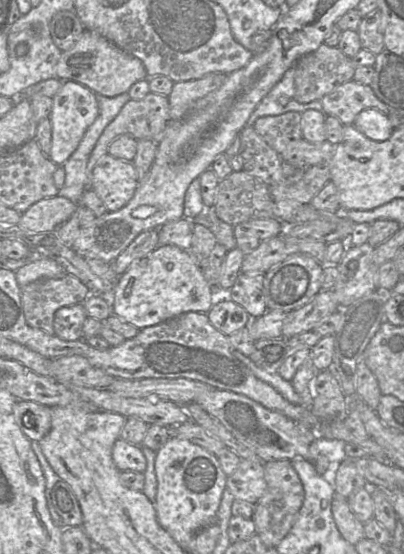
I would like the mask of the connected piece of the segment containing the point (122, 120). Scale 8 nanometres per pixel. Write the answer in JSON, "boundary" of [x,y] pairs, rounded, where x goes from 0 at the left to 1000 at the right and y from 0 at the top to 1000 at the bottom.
{"boundary":[[[369,168],[354,179],[317,182],[245,247],[215,294],[220,316],[240,289],[265,276],[272,258],[292,245],[324,244],[339,253],[371,251],[391,255],[423,218],[418,181],[408,171]]]}

